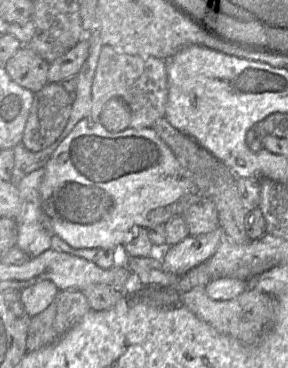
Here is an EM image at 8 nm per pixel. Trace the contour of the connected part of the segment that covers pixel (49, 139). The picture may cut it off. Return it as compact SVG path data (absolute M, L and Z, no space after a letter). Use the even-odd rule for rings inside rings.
M47 83L34 93L21 143L31 152L50 146L70 117L73 101L61 83Z

